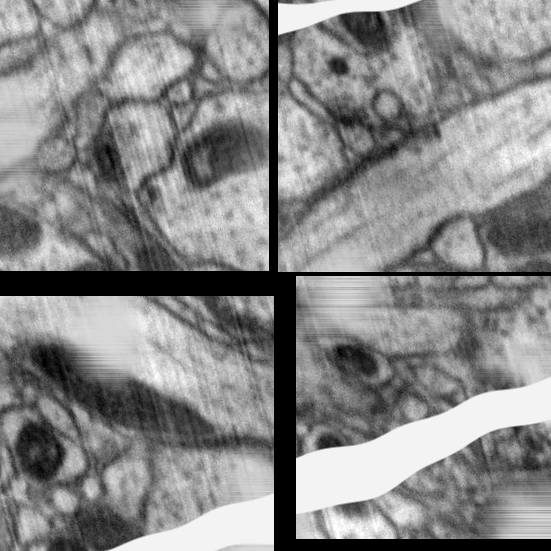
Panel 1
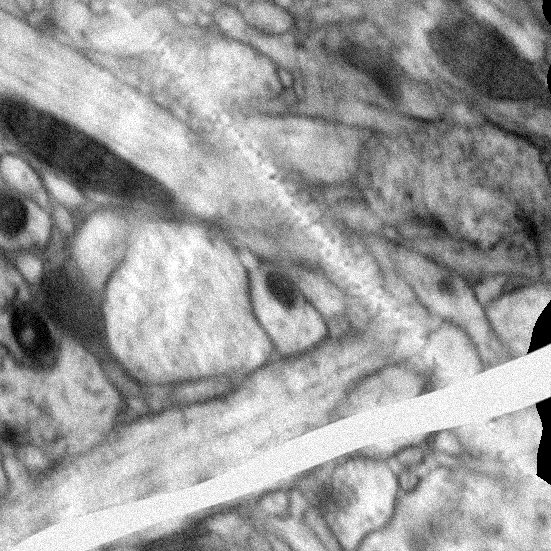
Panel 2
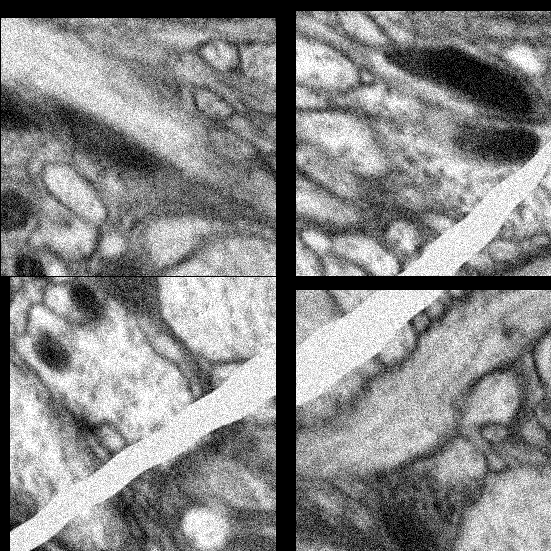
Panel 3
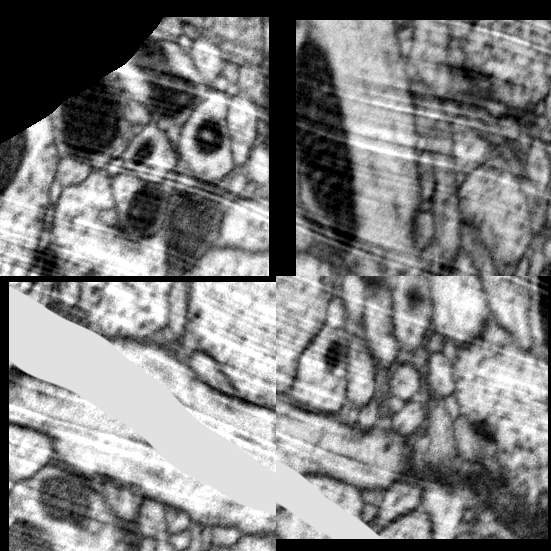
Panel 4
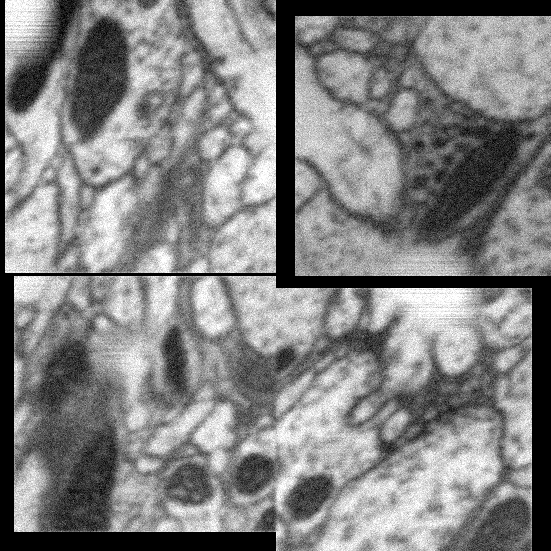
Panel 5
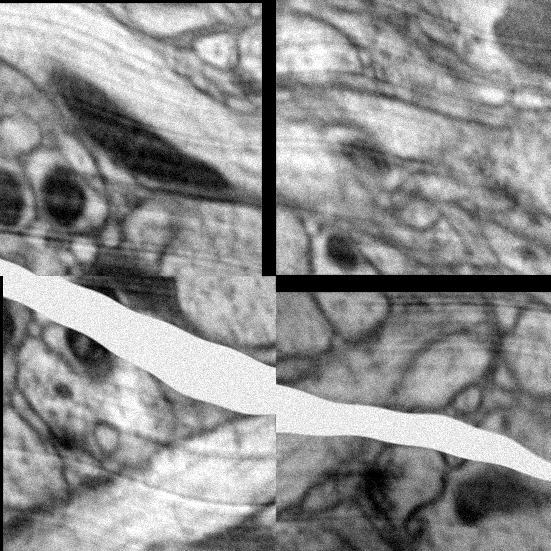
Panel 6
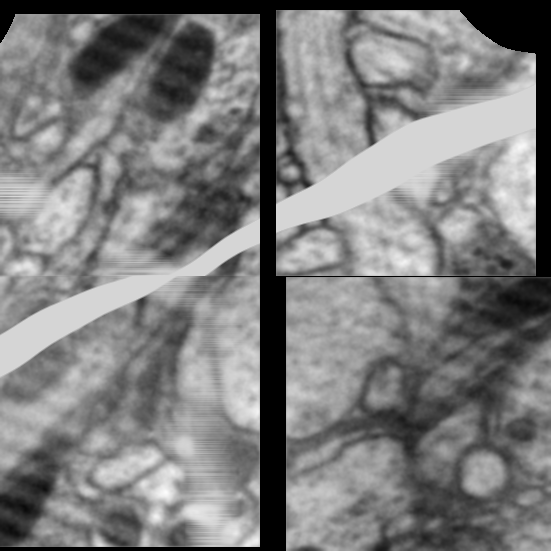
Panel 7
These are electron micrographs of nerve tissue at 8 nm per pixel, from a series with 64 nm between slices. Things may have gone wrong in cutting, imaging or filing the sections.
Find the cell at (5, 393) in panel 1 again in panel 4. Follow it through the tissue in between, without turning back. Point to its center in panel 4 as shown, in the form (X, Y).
(208, 58)

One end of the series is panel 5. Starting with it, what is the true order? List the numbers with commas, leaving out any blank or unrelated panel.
5, 7, 3, 4, 2, 6, 1

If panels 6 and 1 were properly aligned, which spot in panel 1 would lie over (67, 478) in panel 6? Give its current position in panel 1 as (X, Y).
(349, 156)

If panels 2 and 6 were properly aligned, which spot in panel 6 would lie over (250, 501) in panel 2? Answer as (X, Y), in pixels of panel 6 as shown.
(295, 502)

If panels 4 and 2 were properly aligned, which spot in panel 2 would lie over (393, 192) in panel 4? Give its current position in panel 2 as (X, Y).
(158, 139)

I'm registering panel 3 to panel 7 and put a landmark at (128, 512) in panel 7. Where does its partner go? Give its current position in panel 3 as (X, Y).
(32, 209)

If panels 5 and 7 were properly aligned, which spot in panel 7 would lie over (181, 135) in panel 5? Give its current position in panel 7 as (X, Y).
(232, 168)

